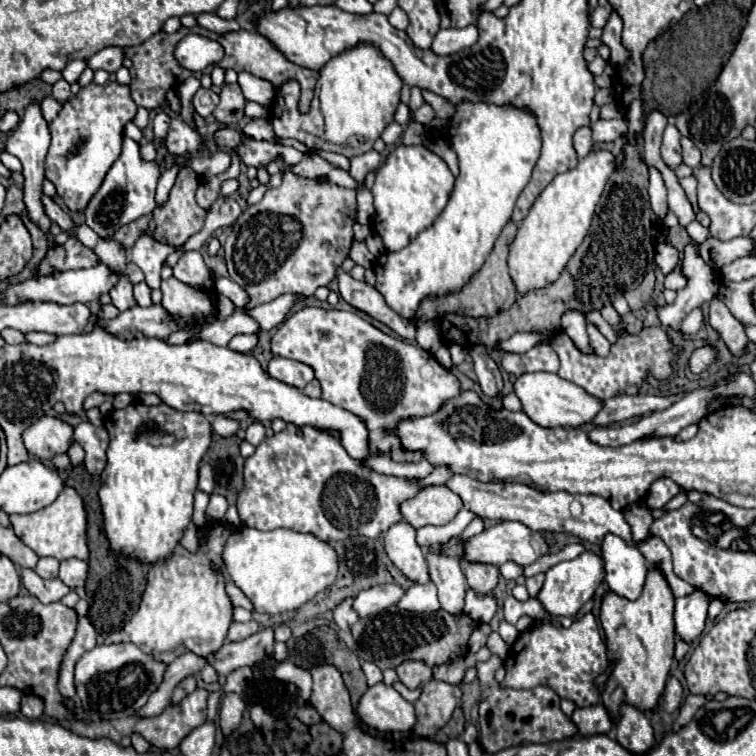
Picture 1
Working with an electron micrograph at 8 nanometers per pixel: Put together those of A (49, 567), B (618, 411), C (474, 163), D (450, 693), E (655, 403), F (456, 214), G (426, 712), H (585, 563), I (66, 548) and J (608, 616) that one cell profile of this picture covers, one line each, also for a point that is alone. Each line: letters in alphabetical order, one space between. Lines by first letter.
A
B E
C F
D G
H
I
J

